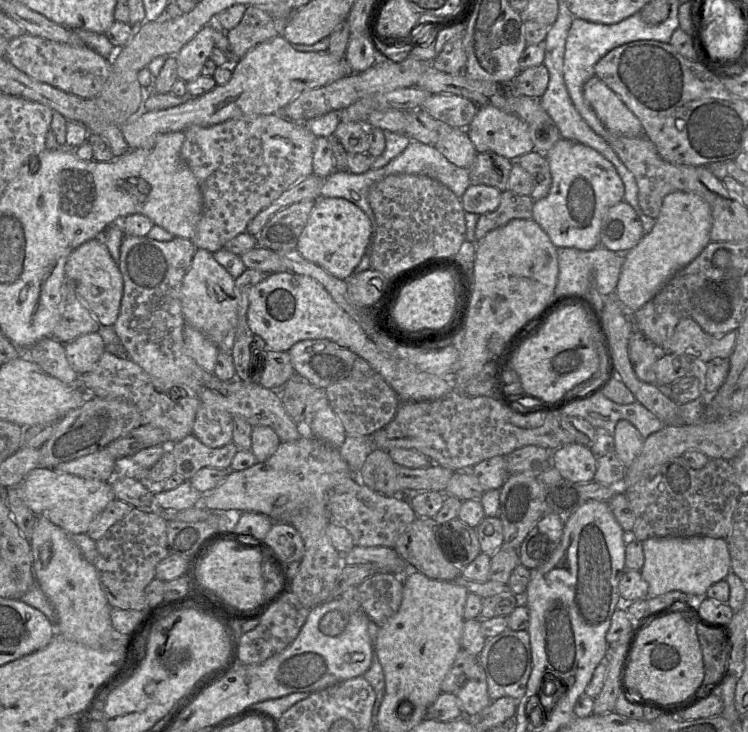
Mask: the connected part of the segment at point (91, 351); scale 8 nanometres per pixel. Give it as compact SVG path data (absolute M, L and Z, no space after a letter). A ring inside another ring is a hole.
M98 332L88 333L65 344L66 358L79 375L90 372L106 351L105 343Z

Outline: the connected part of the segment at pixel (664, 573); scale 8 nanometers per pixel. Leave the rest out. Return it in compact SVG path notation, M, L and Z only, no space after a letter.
M708 536L652 537L643 541L644 565L640 570L649 585L650 596L677 590L693 596L703 596L707 589L725 580L731 568L727 540Z

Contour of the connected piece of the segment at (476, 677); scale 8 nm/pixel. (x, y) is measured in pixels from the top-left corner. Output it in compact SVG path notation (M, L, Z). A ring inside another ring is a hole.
M479 663L469 669L468 679L456 696L465 716L479 713L492 702L488 695L486 674Z

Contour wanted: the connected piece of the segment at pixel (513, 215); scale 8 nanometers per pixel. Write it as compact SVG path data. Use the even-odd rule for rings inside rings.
M510 190L503 192L499 207L493 212L480 215L475 229L477 241L513 219L532 219L533 204L530 196L519 195Z

